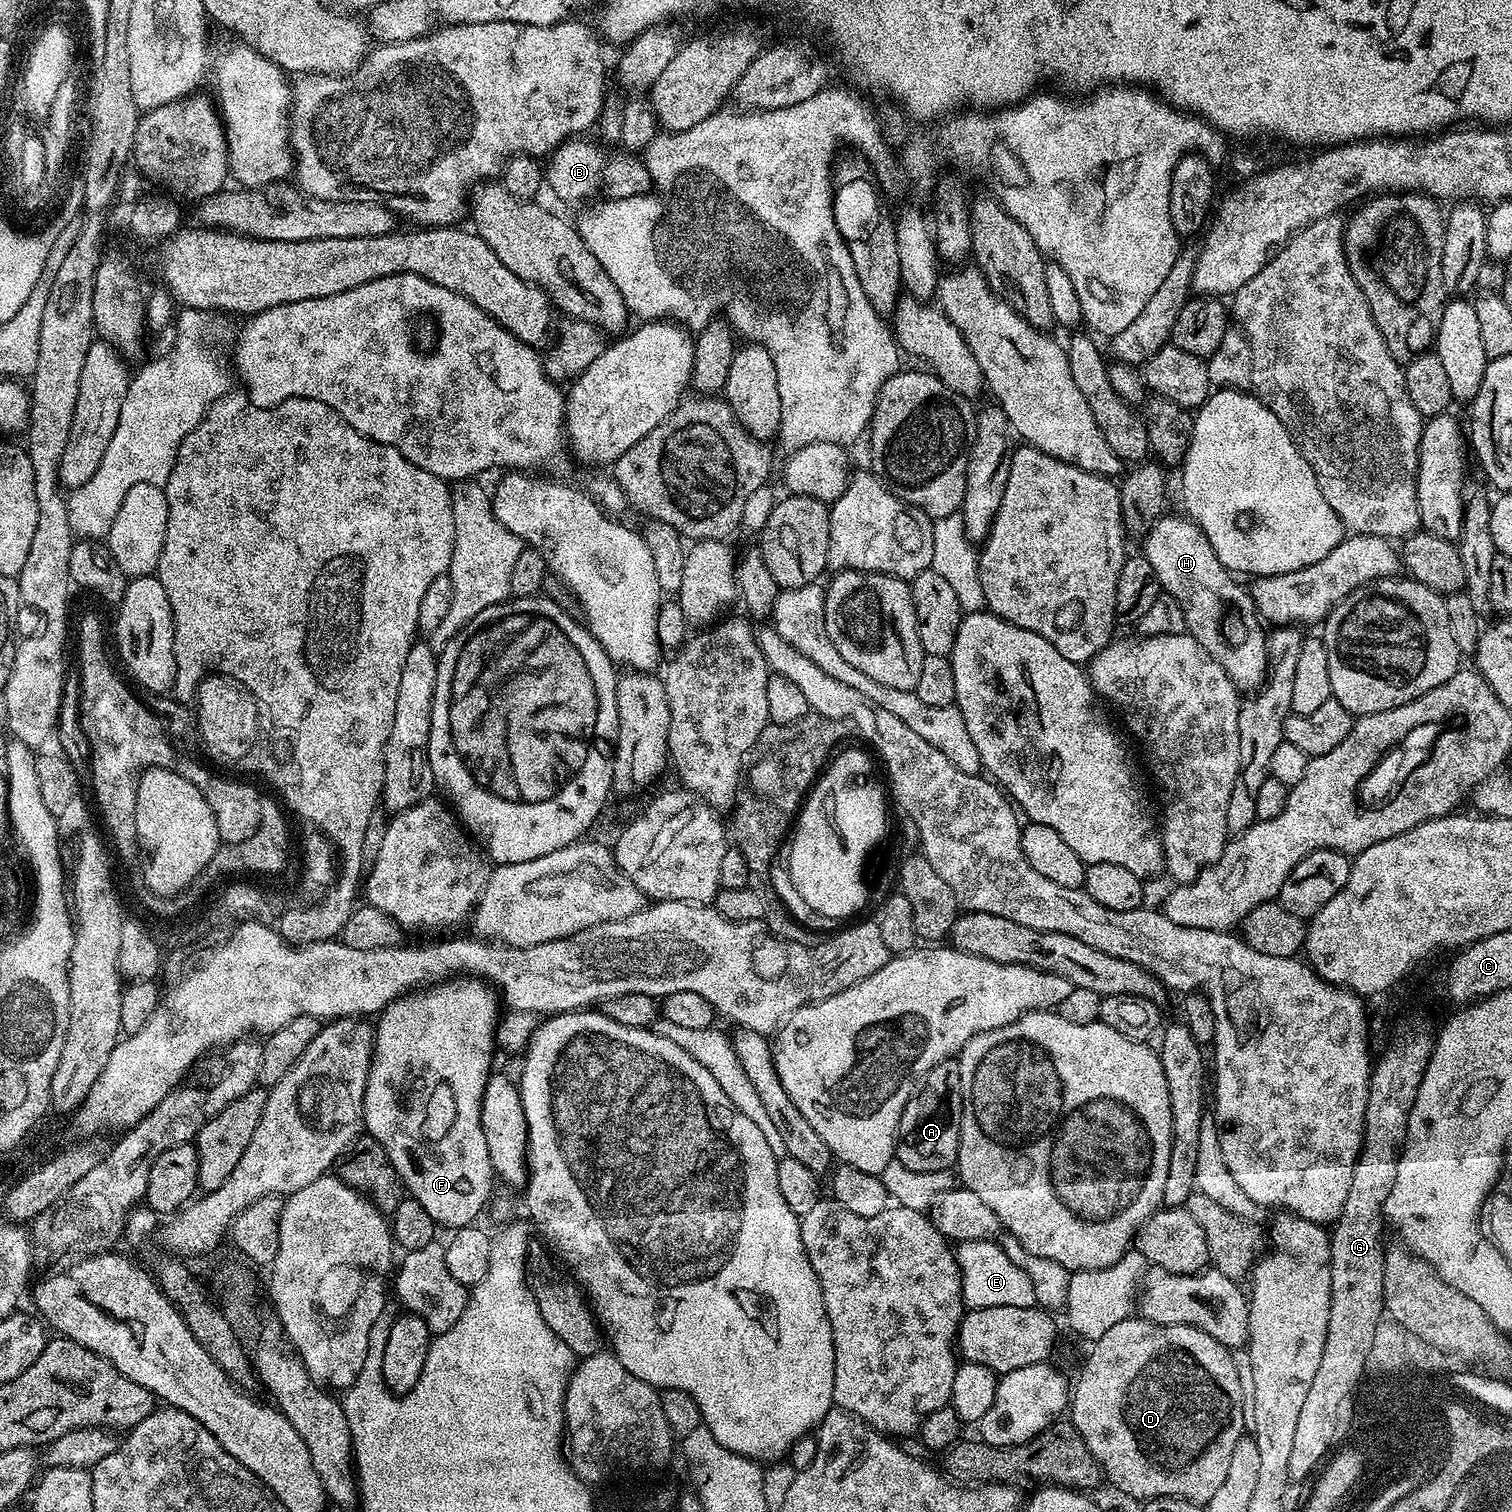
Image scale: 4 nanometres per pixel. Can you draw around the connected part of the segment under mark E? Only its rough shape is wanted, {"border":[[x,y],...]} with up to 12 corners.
{"border":[[996,1240],[954,1251],[964,1303],[1037,1307],[1034,1282]]}

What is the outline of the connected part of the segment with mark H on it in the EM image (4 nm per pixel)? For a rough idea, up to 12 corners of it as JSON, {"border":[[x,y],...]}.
{"border":[[1191,518],[1142,540],[1187,635],[1241,693],[1268,674],[1251,591]]}

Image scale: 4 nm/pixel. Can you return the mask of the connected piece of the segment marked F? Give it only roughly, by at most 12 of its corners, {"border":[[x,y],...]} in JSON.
{"border":[[461,974],[374,1024],[363,1131],[448,1230],[493,1195],[502,1004]]}

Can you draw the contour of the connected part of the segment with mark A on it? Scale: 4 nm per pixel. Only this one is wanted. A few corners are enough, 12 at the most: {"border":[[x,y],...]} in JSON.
{"border":[[960,1061],[938,1062],[906,1102],[896,1155],[951,1169],[960,1145]]}

